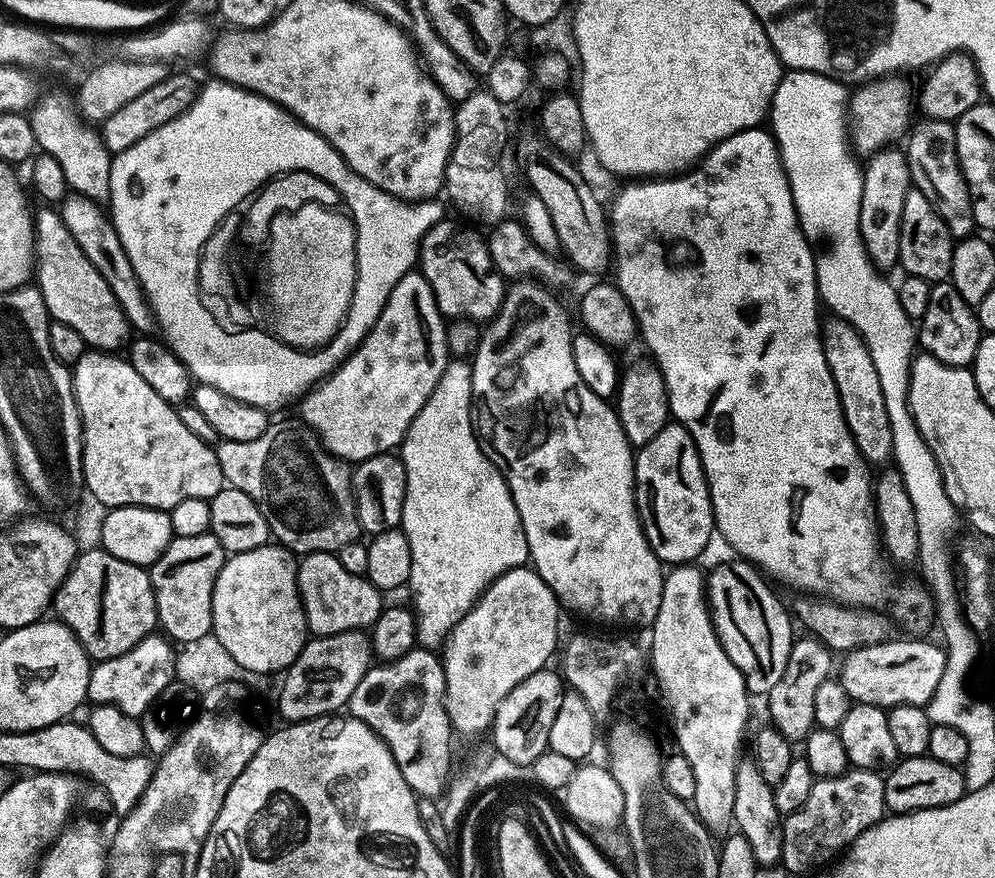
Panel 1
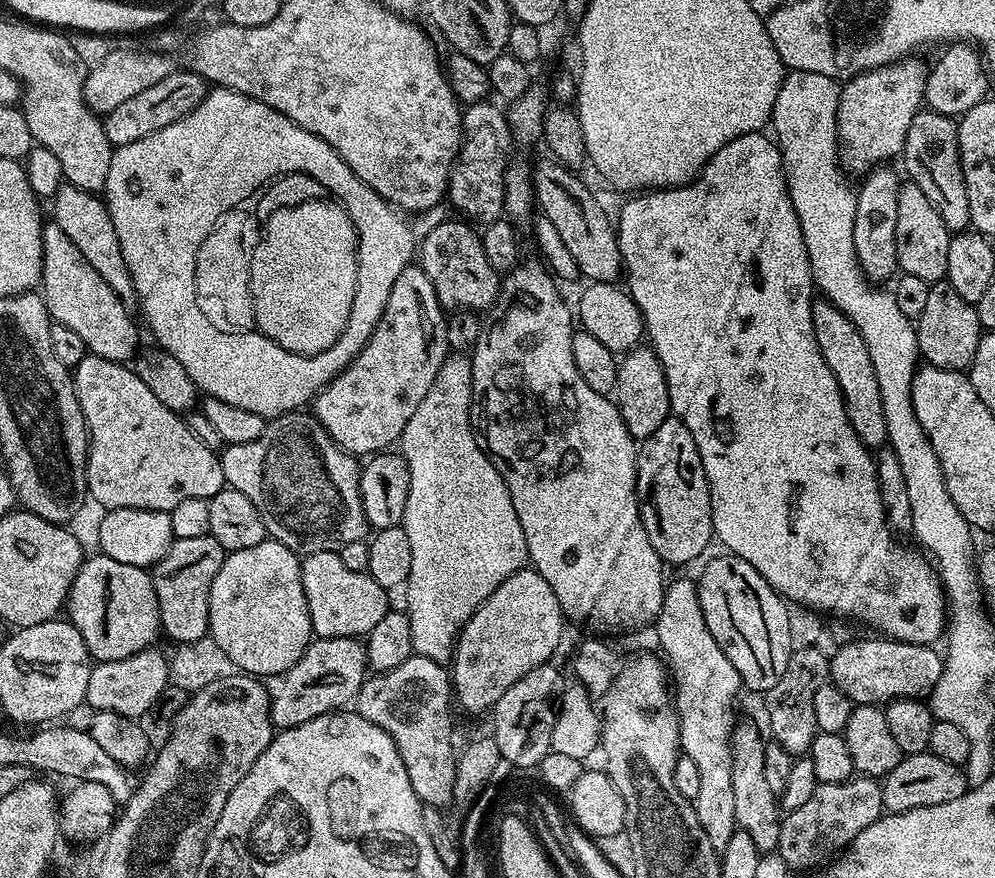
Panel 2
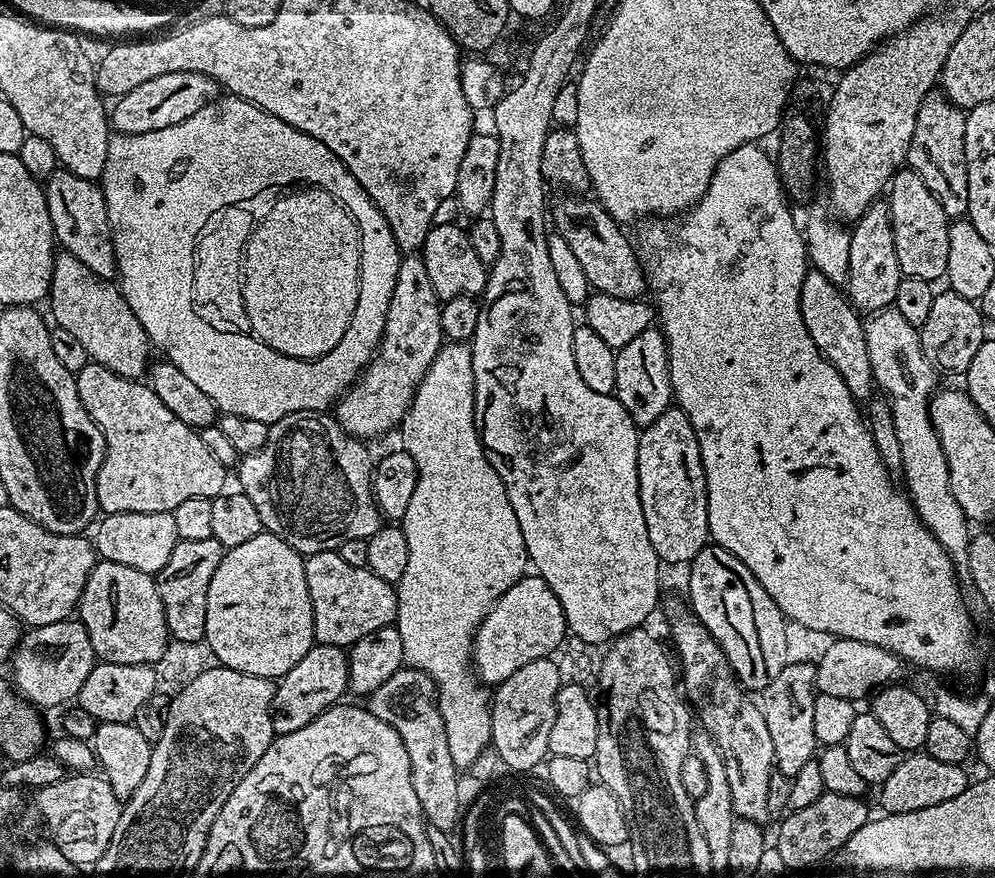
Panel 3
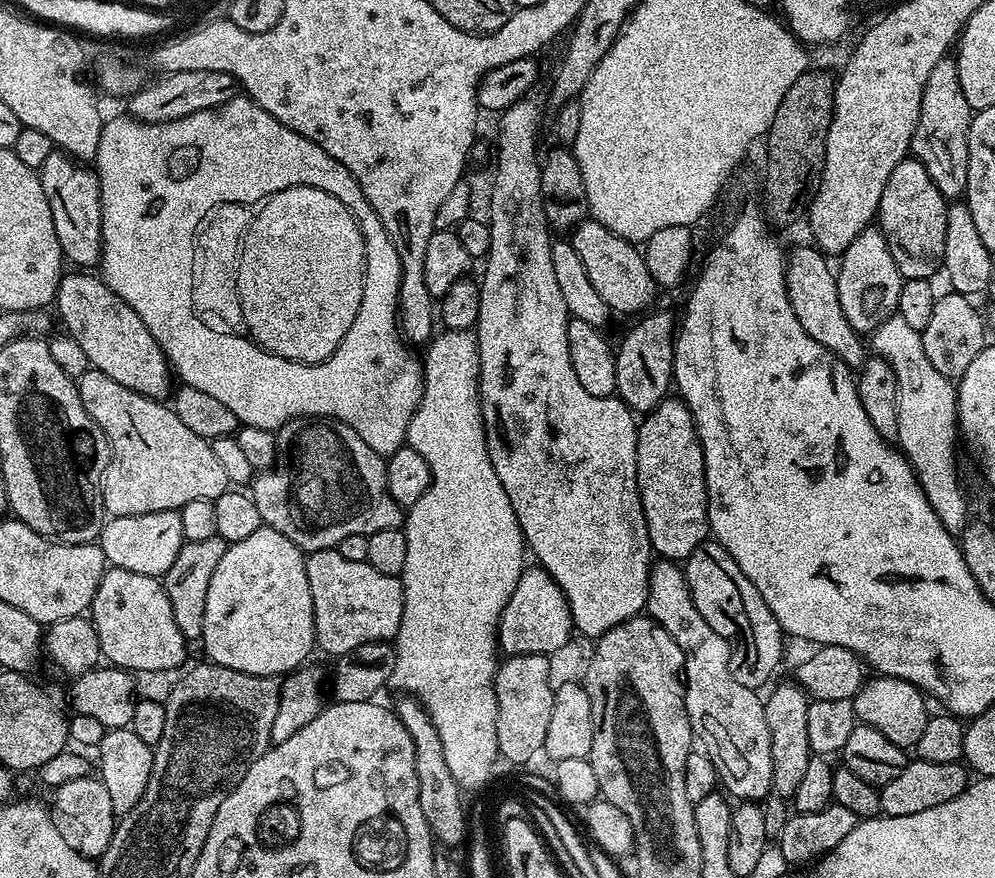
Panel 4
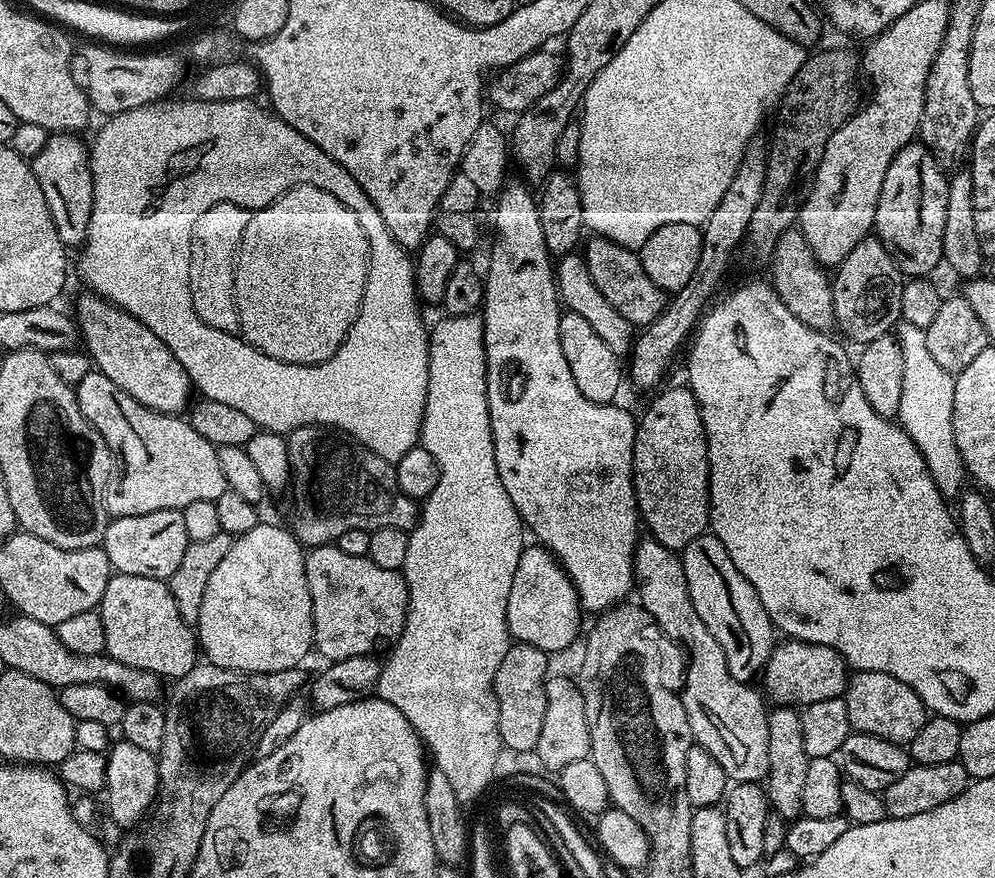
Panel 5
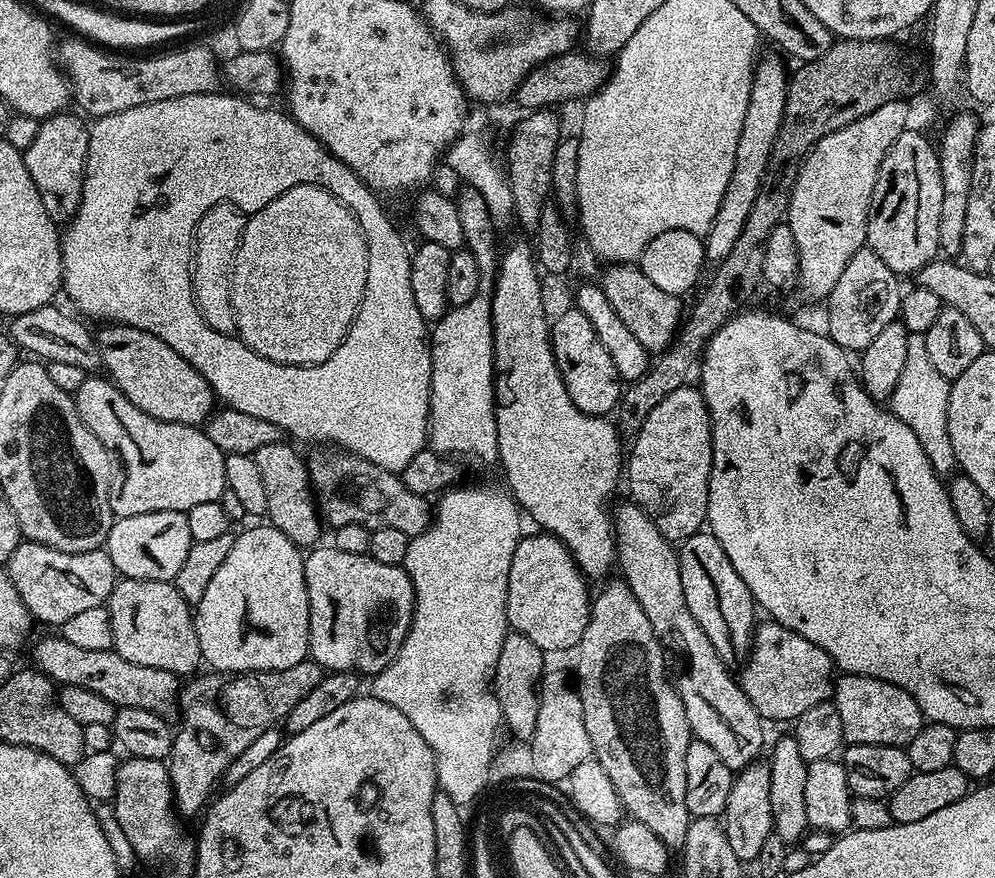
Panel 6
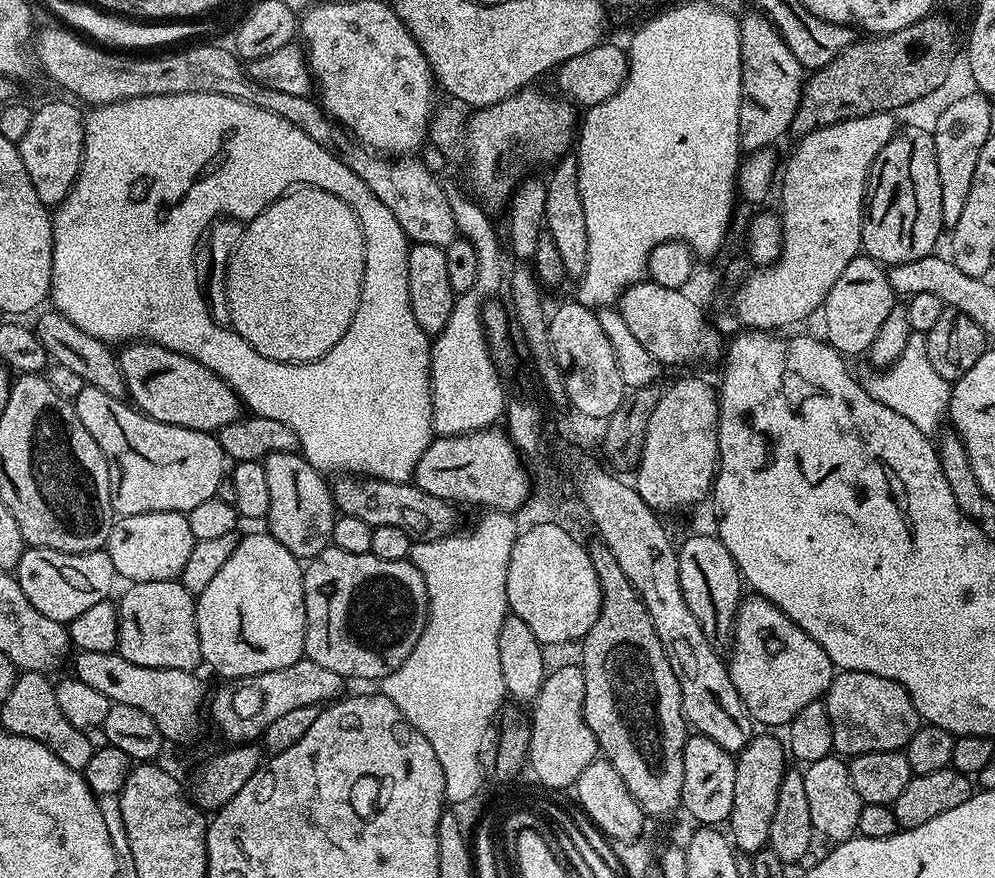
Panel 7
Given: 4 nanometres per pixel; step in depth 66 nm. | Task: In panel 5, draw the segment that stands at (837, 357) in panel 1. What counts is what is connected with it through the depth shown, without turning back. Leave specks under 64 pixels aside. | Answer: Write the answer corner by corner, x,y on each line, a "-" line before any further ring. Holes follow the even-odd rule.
799,227
787,228
778,238
772,251
770,261
772,277
770,283
778,294
780,301
806,326
819,332
828,332
835,325
834,308
832,306
832,281
829,273
822,267
813,255

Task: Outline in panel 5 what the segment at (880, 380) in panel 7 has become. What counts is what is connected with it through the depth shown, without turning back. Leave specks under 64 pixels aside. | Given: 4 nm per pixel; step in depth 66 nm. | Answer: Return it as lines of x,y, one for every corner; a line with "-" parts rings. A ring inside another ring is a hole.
901,323
898,339
902,350
902,398
898,423
914,446
918,446
936,489
946,498
959,497
965,487
966,469
962,454
954,442
952,419
956,382
953,373
942,370
942,366
934,362
930,349
926,347
924,329

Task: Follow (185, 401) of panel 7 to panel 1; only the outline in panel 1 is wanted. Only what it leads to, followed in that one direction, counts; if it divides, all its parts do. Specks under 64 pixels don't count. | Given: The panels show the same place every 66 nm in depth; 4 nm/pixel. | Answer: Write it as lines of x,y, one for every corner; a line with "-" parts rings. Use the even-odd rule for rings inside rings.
44,206
41,212
35,213
34,243
34,284
46,302
49,317
78,330
89,349
115,353
120,340
127,341
130,336
126,314
122,314
114,290
106,286
106,278
94,270
90,258
82,254
82,246
74,242
74,234
66,230
66,222
62,222
55,207

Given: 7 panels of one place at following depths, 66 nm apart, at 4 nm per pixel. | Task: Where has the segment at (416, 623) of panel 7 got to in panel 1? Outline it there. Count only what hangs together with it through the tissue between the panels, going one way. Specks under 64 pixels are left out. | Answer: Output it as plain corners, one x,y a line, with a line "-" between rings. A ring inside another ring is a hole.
310,552
299,561
298,590
313,637
342,634
355,628
371,629
380,616
382,594
365,577
350,574
331,552

